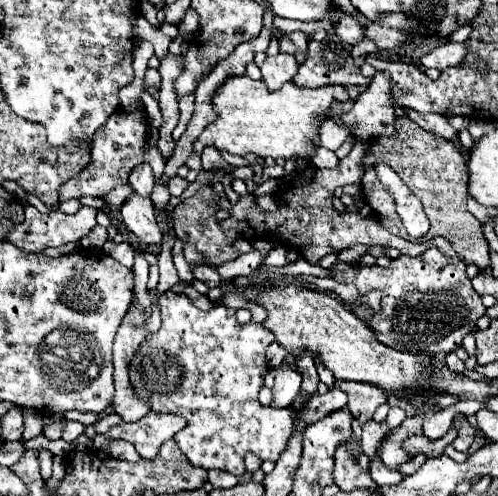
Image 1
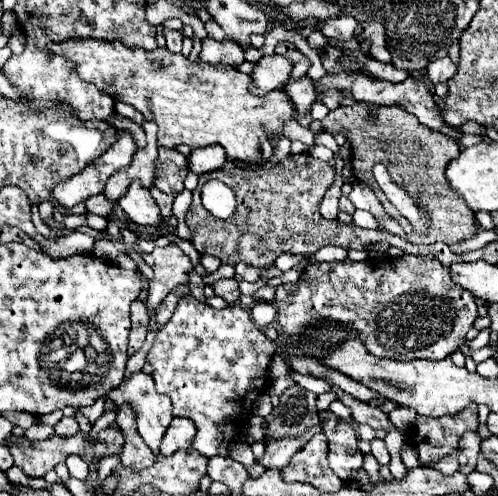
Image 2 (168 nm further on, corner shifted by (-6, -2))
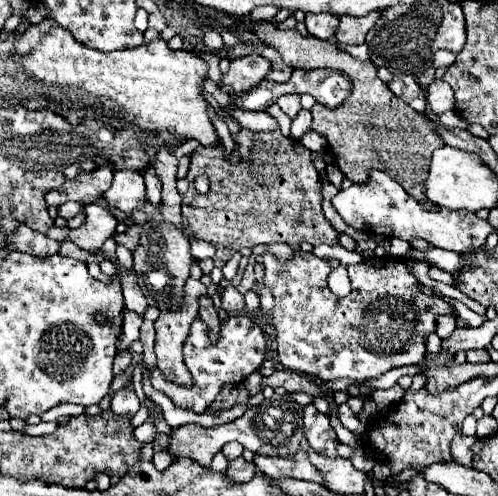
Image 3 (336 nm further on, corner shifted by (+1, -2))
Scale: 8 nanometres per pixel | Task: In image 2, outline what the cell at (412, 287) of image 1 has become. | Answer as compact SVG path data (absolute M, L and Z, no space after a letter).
M404 254L402 258L368 258L364 262L352 262L346 258L342 262L308 264L302 276L306 282L282 284L278 286L274 298L278 308L278 322L294 340L304 336L310 320L316 322L328 318L360 332L366 350L378 358L444 360L462 348L466 342L466 332L478 318L478 304L472 292L454 284L454 280L448 276L448 268L442 266L436 256Z

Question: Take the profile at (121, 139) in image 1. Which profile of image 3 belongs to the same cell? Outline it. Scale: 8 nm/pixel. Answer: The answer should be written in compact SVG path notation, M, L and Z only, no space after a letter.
M103 166L61 184L61 188L49 190L45 194L45 202L47 206L53 206L53 208L59 208L69 200L79 204L91 204L101 198L105 188L109 188L111 180L113 180L113 170L109 166Z

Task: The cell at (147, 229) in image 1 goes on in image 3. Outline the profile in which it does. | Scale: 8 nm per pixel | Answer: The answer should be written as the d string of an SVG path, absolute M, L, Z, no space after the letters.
M117 170L113 174L113 184L107 192L103 192L103 198L123 210L123 212L133 212L135 208L145 206L145 184L143 176L137 170Z

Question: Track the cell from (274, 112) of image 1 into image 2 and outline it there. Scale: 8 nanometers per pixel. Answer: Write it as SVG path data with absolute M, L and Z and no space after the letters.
M64 40L48 46L54 54L62 54L78 64L78 74L86 82L94 82L98 88L108 88L116 100L132 104L136 110L144 114L146 120L154 120L158 124L158 146L176 148L186 144L190 148L206 148L208 144L220 144L228 158L238 158L244 162L256 162L260 156L260 140L276 140L282 136L284 122L296 116L296 108L288 100L284 90L274 90L266 98L258 98L250 92L252 78L248 74L238 72L228 64L202 64L190 62L182 54L172 54L168 48L156 48L152 52L142 48L124 48L118 40Z

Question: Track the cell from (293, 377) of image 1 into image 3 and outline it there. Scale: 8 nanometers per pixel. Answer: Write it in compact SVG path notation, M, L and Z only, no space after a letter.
M237 441L227 443L221 450L229 461L242 456L243 451L243 446Z

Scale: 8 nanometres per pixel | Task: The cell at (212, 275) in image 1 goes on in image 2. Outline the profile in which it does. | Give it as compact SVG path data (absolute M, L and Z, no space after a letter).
M230 278L230 280L218 280L218 282L212 284L212 288L214 288L214 294L220 296L220 298L224 298L228 304L238 302L240 290L238 290L238 282L234 278Z

